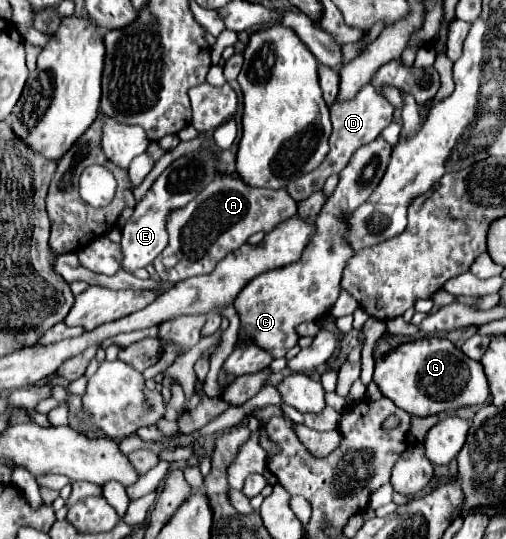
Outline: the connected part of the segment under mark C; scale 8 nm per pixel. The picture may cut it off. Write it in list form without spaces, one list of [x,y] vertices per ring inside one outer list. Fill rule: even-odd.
[[[381,135],[369,145],[359,147],[359,151],[355,151],[355,155],[351,157],[351,163],[339,173],[341,179],[337,189],[317,215],[317,231],[303,251],[303,257],[297,263],[291,263],[291,267],[281,267],[279,271],[259,275],[259,279],[253,279],[239,293],[239,299],[235,301],[235,309],[241,319],[237,347],[257,343],[273,357],[283,357],[293,345],[297,345],[297,327],[301,323],[317,321],[319,317],[331,313],[341,293],[343,269],[347,267],[347,261],[355,255],[353,247],[345,241],[347,217],[371,197],[371,193],[385,175],[389,159],[391,145]]]

